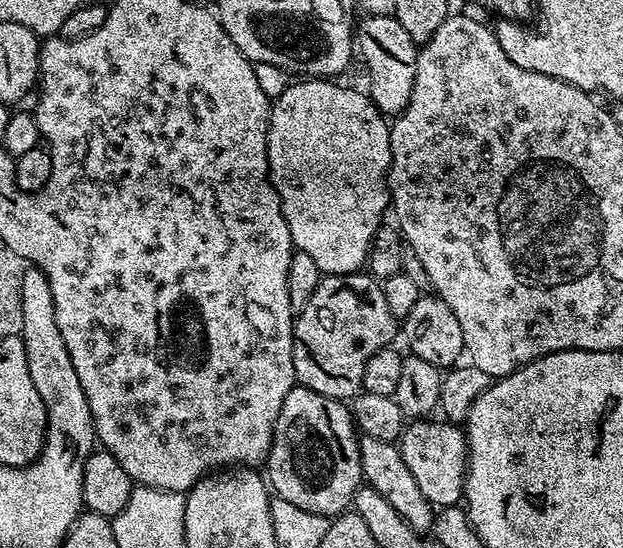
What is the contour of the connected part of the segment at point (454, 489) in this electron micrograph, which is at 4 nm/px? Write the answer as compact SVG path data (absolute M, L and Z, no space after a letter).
M412 421L400 432L398 446L402 453L402 461L406 461L406 469L414 481L418 481L418 489L426 497L433 508L455 507L461 502L464 494L464 472L468 470L468 436L463 426L439 421Z

